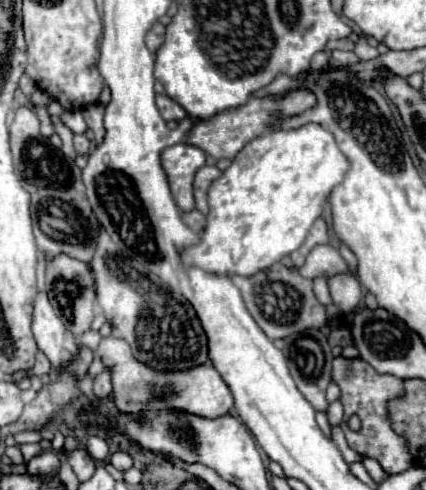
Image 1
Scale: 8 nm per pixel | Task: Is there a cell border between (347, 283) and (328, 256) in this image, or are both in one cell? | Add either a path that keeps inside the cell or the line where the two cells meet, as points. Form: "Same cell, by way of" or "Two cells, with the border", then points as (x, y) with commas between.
Two cells, with the border (327, 280), (330, 277), (333, 277), (334, 275), (339, 275), (340, 273), (347, 273), (351, 270)

